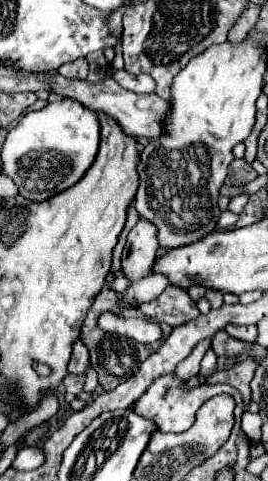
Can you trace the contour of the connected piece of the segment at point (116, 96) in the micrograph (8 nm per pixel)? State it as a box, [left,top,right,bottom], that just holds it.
[50,75,168,137]

